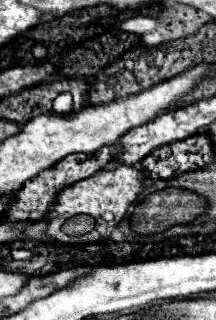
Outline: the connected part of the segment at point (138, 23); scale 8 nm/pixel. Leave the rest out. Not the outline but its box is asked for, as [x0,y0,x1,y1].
[120,17,156,33]

